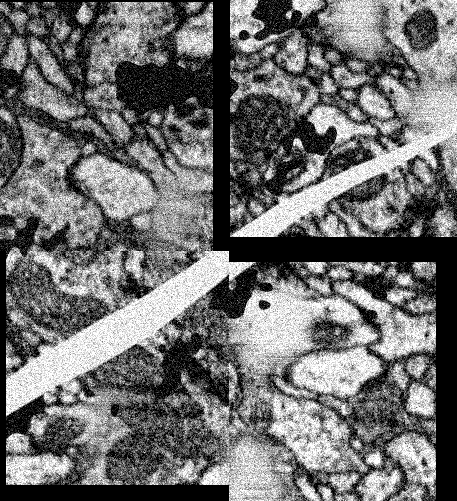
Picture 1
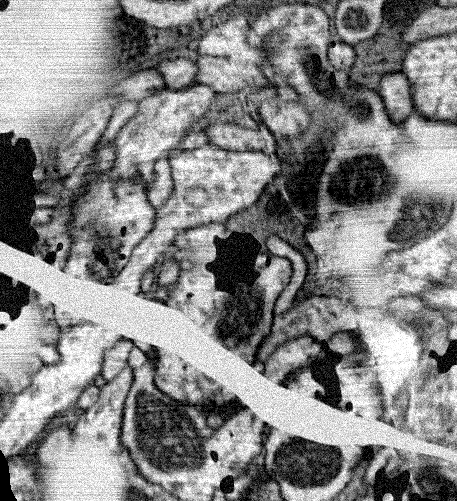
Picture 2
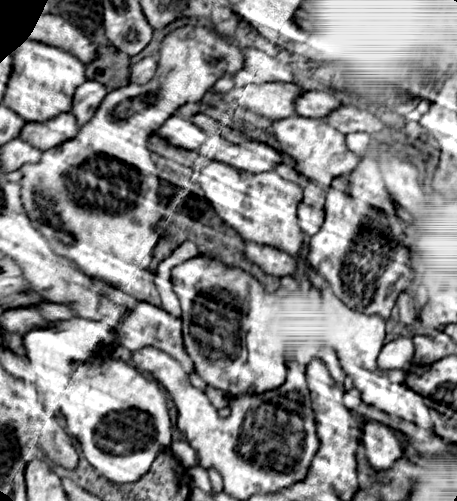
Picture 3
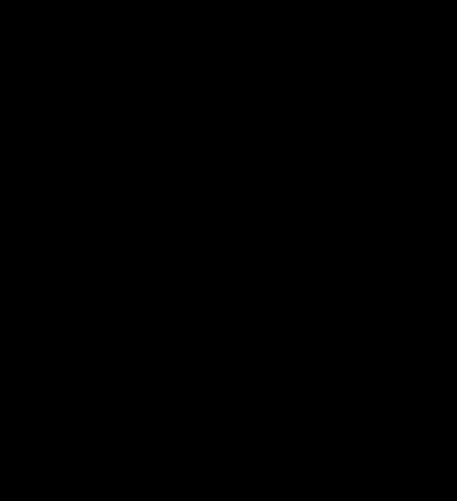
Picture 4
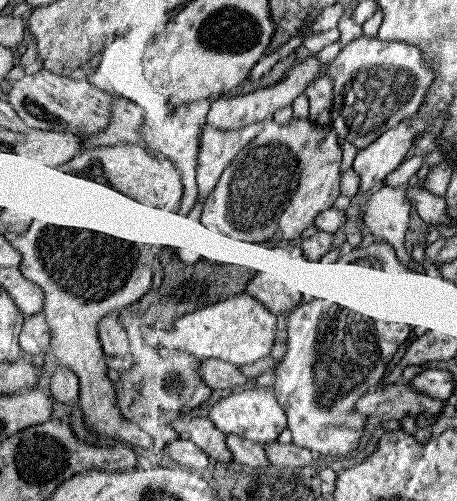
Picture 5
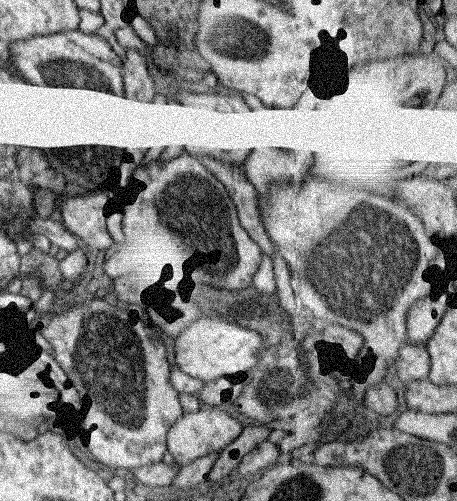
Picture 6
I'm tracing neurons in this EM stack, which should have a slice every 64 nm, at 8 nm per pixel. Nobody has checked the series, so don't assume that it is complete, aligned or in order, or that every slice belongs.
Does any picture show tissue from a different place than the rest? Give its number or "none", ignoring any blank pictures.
1

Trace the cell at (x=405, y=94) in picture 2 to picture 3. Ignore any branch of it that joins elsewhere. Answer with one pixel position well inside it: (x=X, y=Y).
(x=87, y=98)

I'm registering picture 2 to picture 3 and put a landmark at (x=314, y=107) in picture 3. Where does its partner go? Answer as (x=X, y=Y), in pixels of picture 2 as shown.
(x=166, y=73)

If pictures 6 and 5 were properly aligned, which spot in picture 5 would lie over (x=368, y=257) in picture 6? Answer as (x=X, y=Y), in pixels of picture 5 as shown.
(x=83, y=249)

